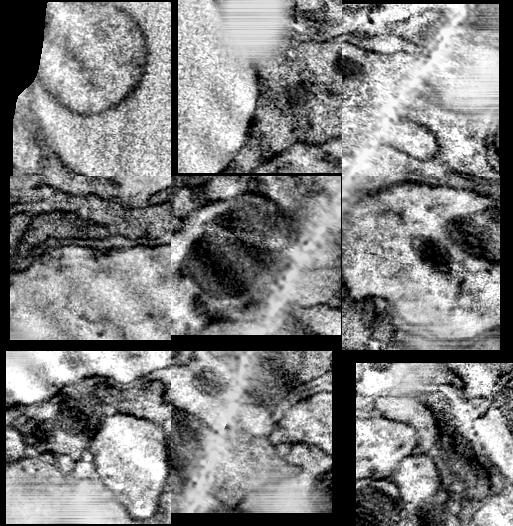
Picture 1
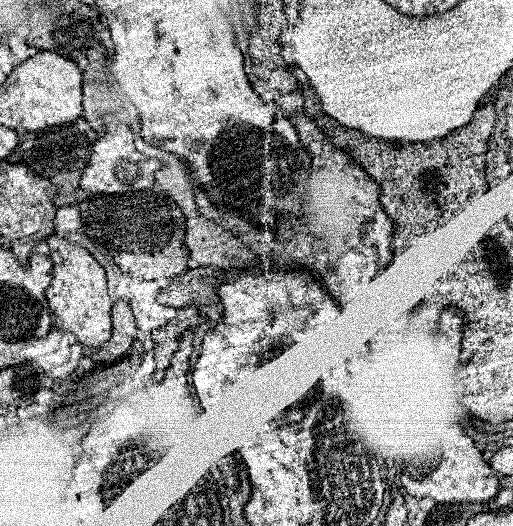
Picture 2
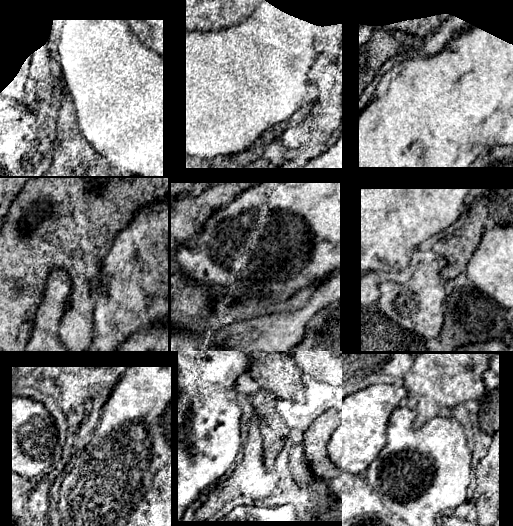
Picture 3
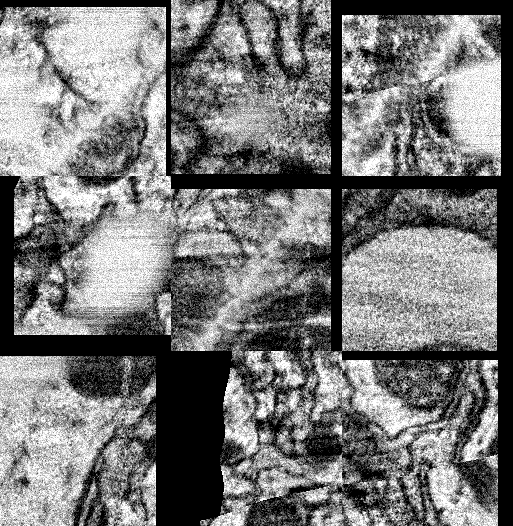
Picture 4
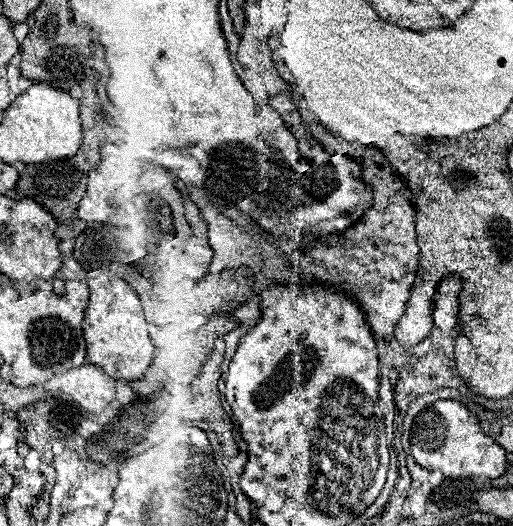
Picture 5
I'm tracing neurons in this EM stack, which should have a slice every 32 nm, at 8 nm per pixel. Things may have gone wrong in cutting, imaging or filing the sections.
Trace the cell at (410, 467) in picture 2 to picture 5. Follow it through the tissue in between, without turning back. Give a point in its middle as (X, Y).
(446, 436)

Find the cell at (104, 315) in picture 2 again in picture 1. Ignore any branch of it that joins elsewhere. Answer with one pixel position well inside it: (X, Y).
(372, 448)

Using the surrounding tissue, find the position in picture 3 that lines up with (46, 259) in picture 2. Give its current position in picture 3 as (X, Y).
(400, 411)

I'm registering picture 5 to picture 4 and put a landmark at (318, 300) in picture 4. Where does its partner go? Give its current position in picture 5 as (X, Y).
(307, 230)

